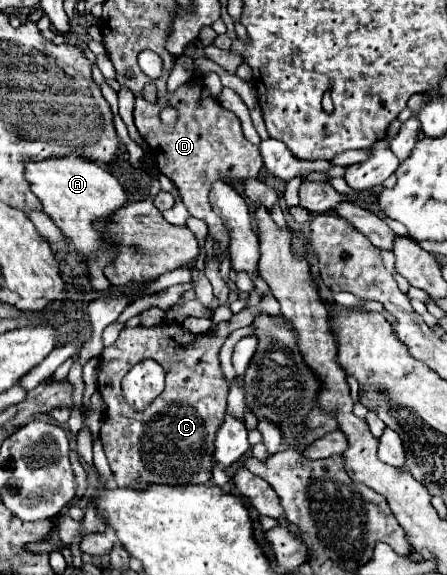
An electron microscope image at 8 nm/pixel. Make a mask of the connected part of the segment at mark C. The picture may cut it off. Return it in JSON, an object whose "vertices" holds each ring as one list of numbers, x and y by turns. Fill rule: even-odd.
{"vertices":[[269,292,267,298,263,298,257,306,247,306,237,316,231,318,231,322,221,322,217,330,211,334,191,334,183,330,175,322,159,324,153,328,137,326,137,328,123,328,117,342,103,350,101,354,101,368,99,368,99,392,107,404,107,416,105,424,101,428,101,442,105,456,109,460,109,466,113,470,115,482,119,488,147,488,149,484,207,484,211,480,211,466,213,466,213,442,217,428,221,426,221,420,225,420,227,410,227,392,229,386,223,380,221,364,219,364,219,348,223,346,225,338,243,326,251,326,255,316,267,312,279,314,279,304,275,296],[151,358,159,362,167,370,167,382,161,396,153,400,153,406,149,412,137,412,133,406,129,406,121,392,121,380,133,368,133,364,139,364,141,360]]}

